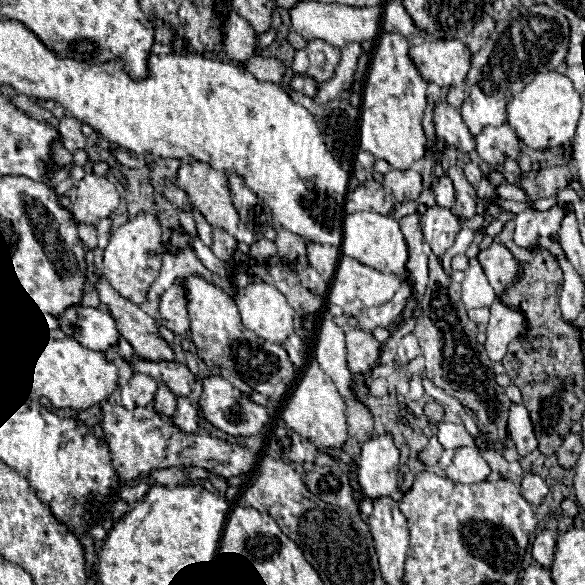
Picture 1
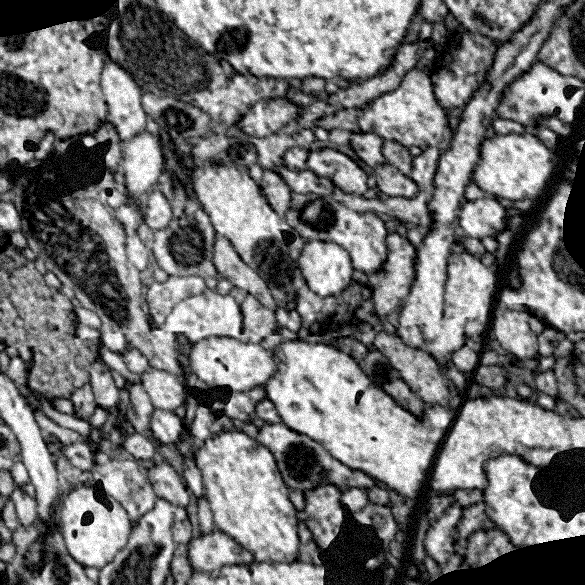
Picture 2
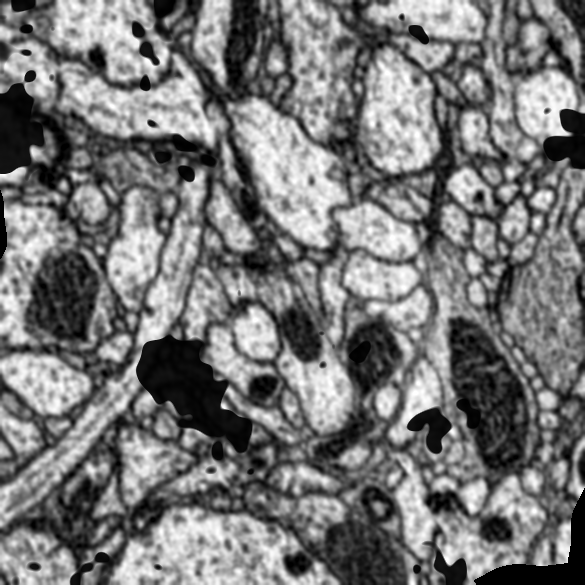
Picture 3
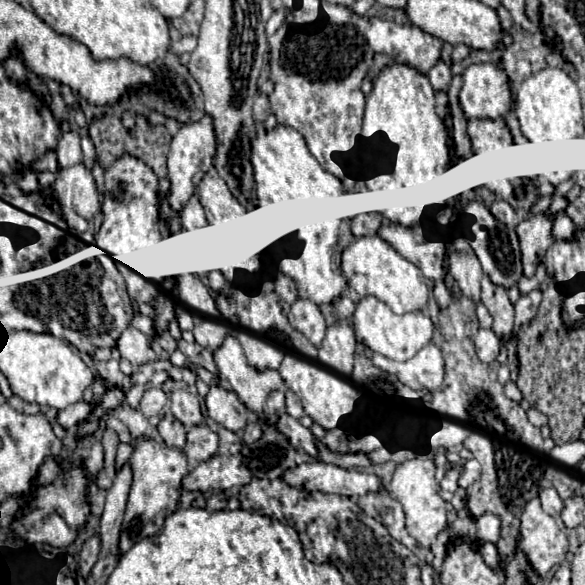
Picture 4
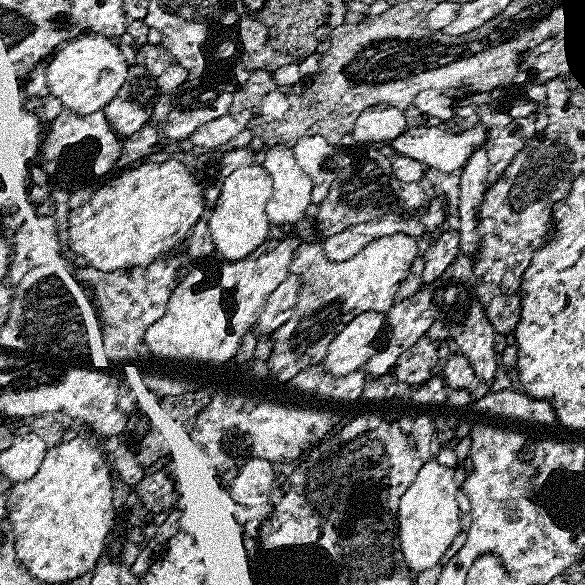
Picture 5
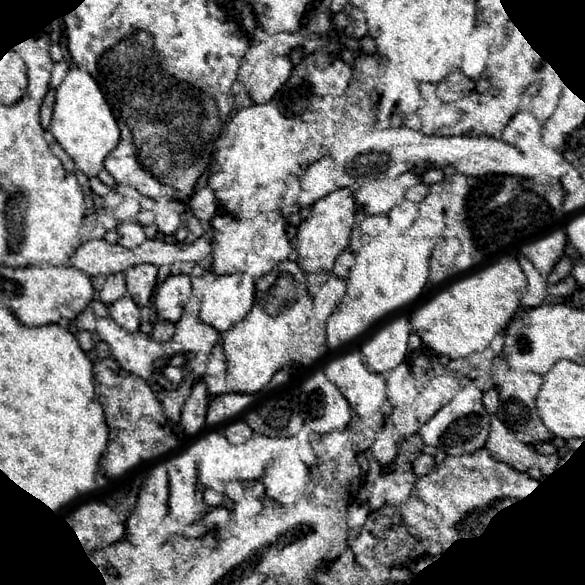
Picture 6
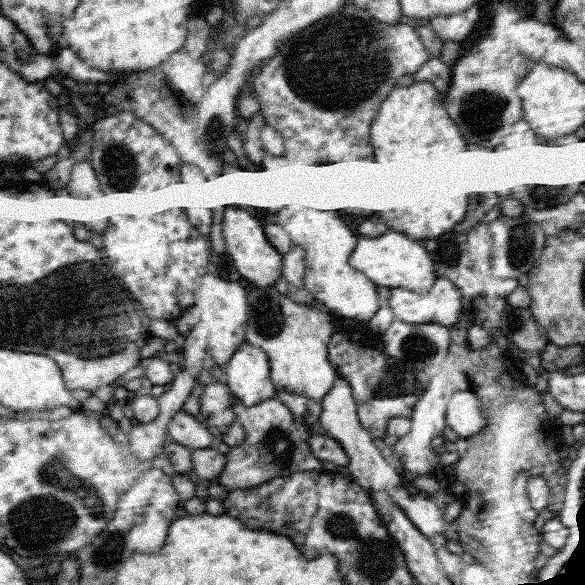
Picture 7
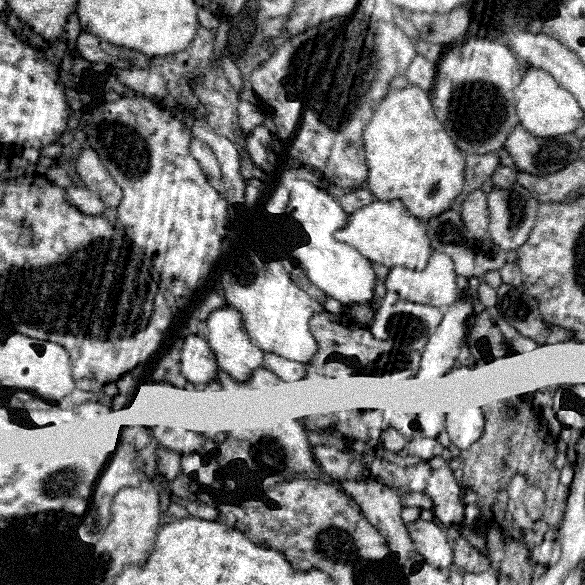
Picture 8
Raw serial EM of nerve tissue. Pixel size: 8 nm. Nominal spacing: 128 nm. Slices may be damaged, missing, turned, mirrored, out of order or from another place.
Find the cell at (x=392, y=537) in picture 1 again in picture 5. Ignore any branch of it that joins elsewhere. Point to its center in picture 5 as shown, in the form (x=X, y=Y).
(x=438, y=147)

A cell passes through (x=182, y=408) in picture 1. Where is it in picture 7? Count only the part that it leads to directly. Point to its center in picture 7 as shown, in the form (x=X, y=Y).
(x=209, y=464)

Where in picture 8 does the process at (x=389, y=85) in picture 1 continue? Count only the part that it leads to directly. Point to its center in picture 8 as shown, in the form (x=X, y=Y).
(x=410, y=159)

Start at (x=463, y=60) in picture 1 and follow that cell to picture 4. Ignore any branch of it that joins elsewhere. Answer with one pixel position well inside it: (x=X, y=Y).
(x=319, y=57)

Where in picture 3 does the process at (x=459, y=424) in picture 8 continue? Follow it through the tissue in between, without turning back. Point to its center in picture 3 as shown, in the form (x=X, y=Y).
(x=424, y=399)

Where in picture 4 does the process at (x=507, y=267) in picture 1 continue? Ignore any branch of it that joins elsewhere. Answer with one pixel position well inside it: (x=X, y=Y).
(x=536, y=234)

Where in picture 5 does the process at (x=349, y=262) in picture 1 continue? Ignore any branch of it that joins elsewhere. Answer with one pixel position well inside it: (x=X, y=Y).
(x=292, y=192)

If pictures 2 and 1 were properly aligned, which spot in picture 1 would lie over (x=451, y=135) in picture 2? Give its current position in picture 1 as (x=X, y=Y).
(x=112, y=418)

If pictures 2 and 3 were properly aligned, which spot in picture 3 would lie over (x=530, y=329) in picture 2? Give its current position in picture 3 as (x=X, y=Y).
(x=78, y=209)

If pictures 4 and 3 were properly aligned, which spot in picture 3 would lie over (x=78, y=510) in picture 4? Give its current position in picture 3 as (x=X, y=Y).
(x=78, y=505)

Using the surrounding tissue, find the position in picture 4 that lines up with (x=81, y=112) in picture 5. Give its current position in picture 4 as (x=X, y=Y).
(x=516, y=101)

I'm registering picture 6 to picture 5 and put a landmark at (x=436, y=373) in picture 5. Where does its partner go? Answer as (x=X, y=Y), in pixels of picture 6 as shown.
(x=148, y=299)

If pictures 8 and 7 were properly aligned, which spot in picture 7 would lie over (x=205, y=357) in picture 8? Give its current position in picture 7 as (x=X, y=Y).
(x=226, y=400)

